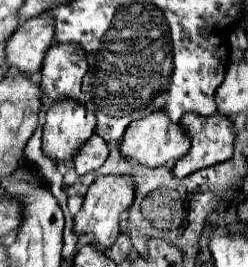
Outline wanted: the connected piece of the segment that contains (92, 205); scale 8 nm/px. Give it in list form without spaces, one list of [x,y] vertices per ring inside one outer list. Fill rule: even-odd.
[[[103,176],[97,178],[81,206],[81,210],[75,214],[75,224],[73,230],[81,236],[91,236],[93,244],[97,250],[107,250],[119,236],[119,214],[125,212],[133,202],[133,182],[131,178],[121,178],[121,176]]]

